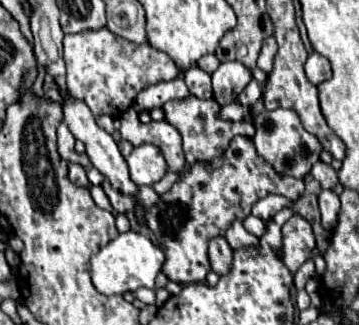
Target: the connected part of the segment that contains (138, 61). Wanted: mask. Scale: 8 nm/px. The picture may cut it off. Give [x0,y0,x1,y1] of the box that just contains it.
[63,27,179,117]

